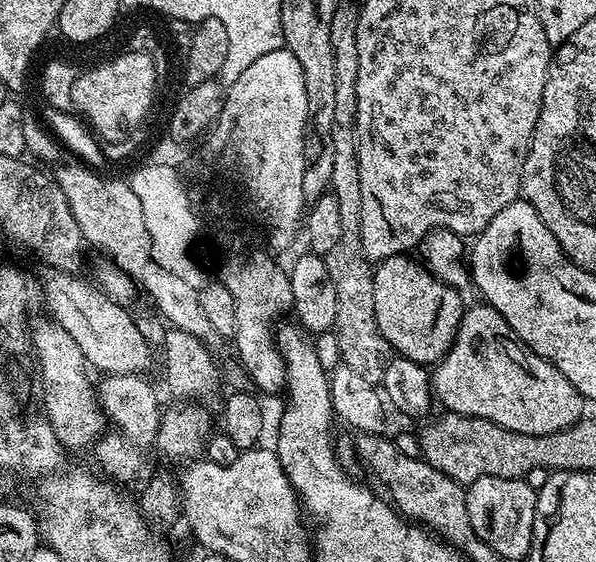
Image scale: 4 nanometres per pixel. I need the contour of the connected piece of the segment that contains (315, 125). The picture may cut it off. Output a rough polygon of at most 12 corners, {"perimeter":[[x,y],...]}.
{"perimeter":[[326,19],[283,44],[302,63],[310,128],[302,191],[311,203],[334,175],[334,51]]}

